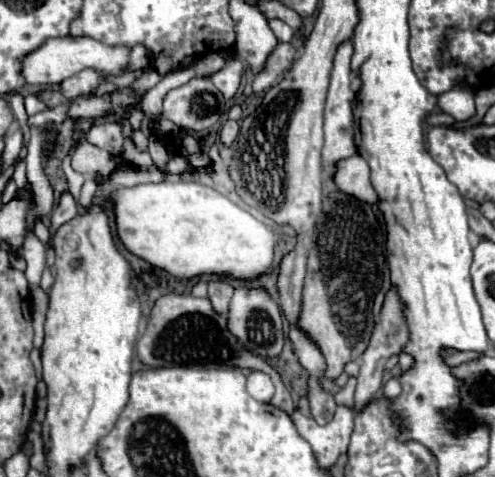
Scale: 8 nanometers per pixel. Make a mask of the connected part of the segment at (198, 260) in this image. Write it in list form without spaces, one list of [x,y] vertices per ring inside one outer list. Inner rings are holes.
[[[163,180],[157,184],[139,184],[133,188],[119,188],[111,192],[117,236],[123,246],[161,270],[167,270],[175,278],[193,278],[199,274],[231,274],[235,278],[253,280],[259,274],[267,274],[273,262],[273,248],[277,234],[271,232],[263,222],[253,218],[247,210],[239,208],[219,192],[199,182],[187,180]]]

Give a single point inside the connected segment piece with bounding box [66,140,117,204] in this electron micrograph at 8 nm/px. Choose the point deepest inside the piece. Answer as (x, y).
(88, 161)

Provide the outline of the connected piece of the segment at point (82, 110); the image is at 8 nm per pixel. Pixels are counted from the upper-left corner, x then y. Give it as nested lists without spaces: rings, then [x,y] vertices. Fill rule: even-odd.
[[[105,94],[105,96],[93,96],[93,98],[77,96],[69,110],[71,110],[77,118],[79,118],[79,116],[103,116],[103,114],[107,114],[107,112],[111,110],[109,94]]]

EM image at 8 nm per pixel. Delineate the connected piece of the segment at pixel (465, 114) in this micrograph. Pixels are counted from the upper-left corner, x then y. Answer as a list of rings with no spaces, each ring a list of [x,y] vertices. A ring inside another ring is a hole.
[[[455,86],[439,96],[439,106],[455,120],[467,120],[475,114],[475,94],[467,86]]]

